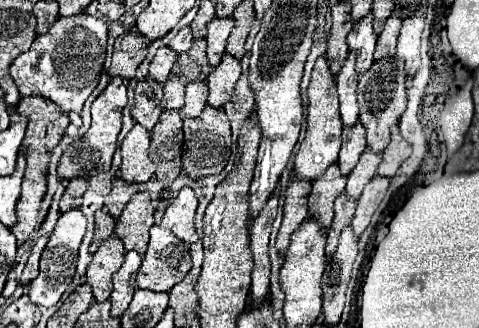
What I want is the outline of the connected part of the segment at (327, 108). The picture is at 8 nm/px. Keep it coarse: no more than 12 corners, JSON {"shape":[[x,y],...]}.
{"shape":[[328,56],[312,70],[308,130],[294,174],[316,180],[338,156],[342,120]]}

